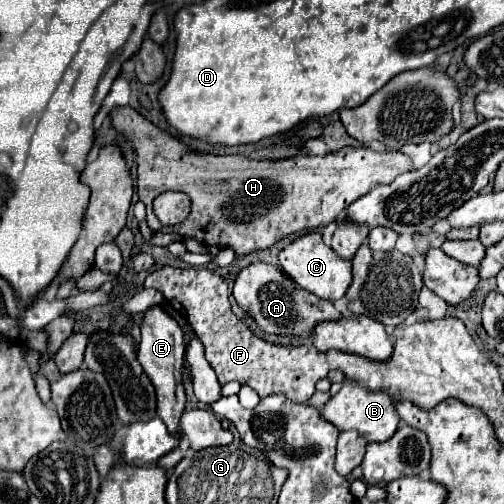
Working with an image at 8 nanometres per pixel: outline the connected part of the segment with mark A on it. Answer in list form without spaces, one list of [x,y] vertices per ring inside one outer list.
[[[261,261],[239,271],[235,285],[233,285],[233,297],[237,305],[245,313],[253,315],[257,325],[267,333],[307,335],[313,331],[313,325],[321,321],[341,319],[341,313],[333,307],[333,303],[311,295],[309,291],[295,285],[295,281],[291,281],[279,267],[267,265]]]

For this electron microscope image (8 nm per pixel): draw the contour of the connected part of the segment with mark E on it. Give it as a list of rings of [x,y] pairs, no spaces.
[[[161,307],[147,309],[145,319],[139,325],[141,329],[141,343],[137,351],[137,359],[143,365],[147,377],[151,379],[155,393],[157,393],[157,415],[161,421],[167,425],[167,429],[177,431],[179,429],[179,419],[185,411],[185,389],[183,389],[183,331],[177,325],[177,321],[165,313]]]

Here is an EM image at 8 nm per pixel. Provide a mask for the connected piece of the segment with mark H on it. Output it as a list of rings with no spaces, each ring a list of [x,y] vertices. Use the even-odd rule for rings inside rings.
[[[115,107],[115,109],[111,111],[111,121],[113,121],[113,127],[115,127],[117,131],[125,133],[125,135],[133,141],[133,147],[135,147],[135,151],[137,151],[137,171],[139,171],[139,175],[137,175],[137,193],[139,193],[139,199],[147,205],[147,225],[149,225],[153,231],[167,231],[167,233],[173,231],[173,233],[181,233],[183,237],[195,237],[195,239],[199,239],[199,241],[205,243],[205,245],[231,247],[231,249],[235,249],[237,257],[239,257],[239,255],[247,255],[247,253],[251,253],[251,251],[267,249],[267,247],[275,245],[277,241],[281,241],[281,239],[287,237],[287,235],[301,233],[301,231],[311,231],[311,229],[317,229],[317,227],[325,227],[327,223],[335,221],[335,219],[339,217],[339,213],[343,213],[353,201],[357,201],[359,197],[363,197],[373,185],[387,185],[387,183],[391,183],[397,175],[415,169],[411,157],[407,157],[407,155],[401,153],[401,151],[373,151],[373,149],[369,149],[369,147],[345,147],[345,149],[335,151],[335,153],[329,153],[329,155],[325,155],[325,157],[299,153],[299,155],[295,155],[295,157],[291,157],[291,159],[283,159],[283,161],[255,161],[255,159],[247,159],[247,157],[243,157],[243,155],[211,155],[211,153],[195,153],[195,155],[193,155],[179,139],[173,139],[169,133],[161,131],[159,127],[155,127],[153,123],[149,123],[145,117],[141,117],[141,115],[139,115],[137,111],[133,111],[131,107]],[[163,191],[183,191],[183,193],[187,193],[187,195],[191,197],[191,213],[189,213],[189,217],[187,217],[179,227],[163,227],[163,225],[159,223],[159,219],[155,217],[155,213],[153,213],[153,205],[151,205],[151,203],[153,203],[153,199],[155,199],[159,193],[163,193]]]

